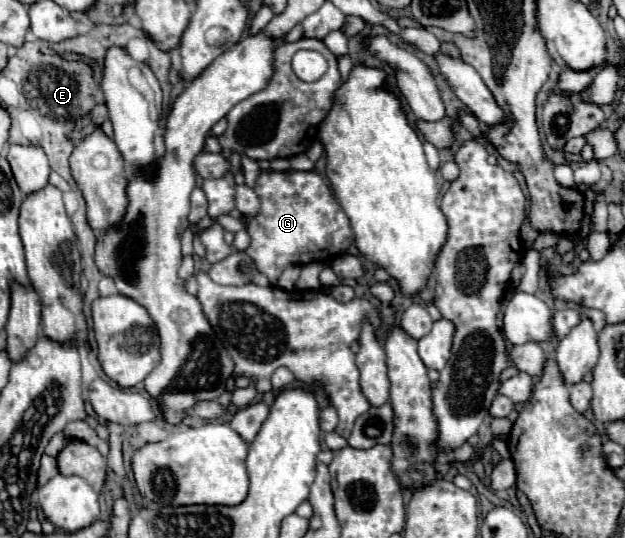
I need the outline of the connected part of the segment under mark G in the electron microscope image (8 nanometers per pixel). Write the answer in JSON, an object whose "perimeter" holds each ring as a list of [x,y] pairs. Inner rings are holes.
{"perimeter":[[[269,171],[259,175],[253,189],[261,201],[259,213],[253,217],[239,217],[251,237],[251,245],[245,253],[253,259],[257,271],[269,277],[271,285],[277,283],[279,275],[289,265],[323,261],[329,255],[333,257],[349,249],[353,239],[349,219],[321,175],[311,171]]]}

